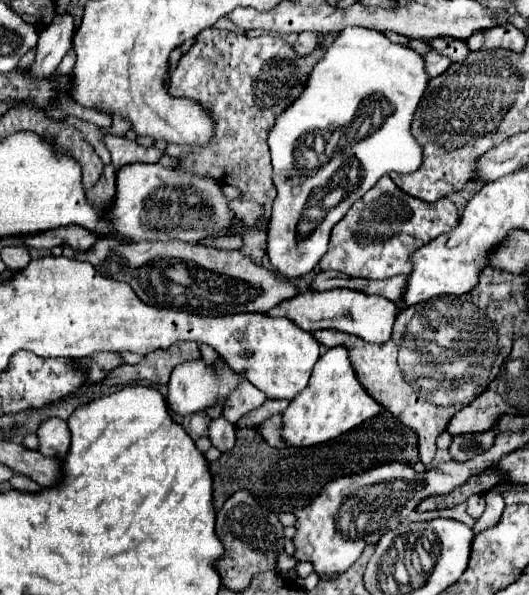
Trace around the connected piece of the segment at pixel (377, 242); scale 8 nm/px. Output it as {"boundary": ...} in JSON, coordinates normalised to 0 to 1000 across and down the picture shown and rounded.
{"boundary":[[[724,296],[698,323],[690,323],[667,346],[664,353],[652,360],[648,370],[641,370],[641,376],[633,376],[629,390],[626,390],[626,403],[622,403],[622,420],[618,427],[603,437],[603,450],[607,454],[637,454],[648,457],[656,464],[671,464],[671,467],[739,467],[750,461],[777,461],[777,424],[784,424],[784,417],[796,417],[796,410],[807,410],[815,403],[822,403],[834,393],[845,393],[860,383],[860,376],[868,376],[868,356],[864,346],[849,336],[826,336],[822,343],[807,343],[803,336],[788,336],[781,329],[769,329],[762,319],[754,319],[747,313],[747,306],[735,296]]]}

